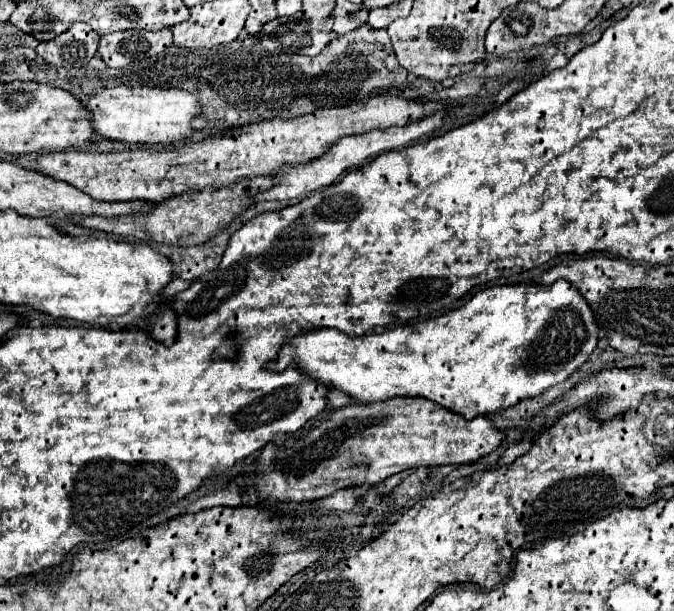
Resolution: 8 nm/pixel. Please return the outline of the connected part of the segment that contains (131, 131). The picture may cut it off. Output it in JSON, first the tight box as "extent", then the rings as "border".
{"extent":[81,85,199,143],"border":[[[117,85],[81,99],[91,115],[97,135],[125,143],[173,143],[191,137],[191,119],[199,113],[197,97],[173,87],[127,87]]]}

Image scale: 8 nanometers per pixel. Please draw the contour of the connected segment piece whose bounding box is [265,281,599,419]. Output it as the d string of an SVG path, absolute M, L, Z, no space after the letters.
M555 281L551 287L541 287L541 285L501 285L501 287L491 287L485 291L479 291L473 295L473 299L469 299L463 307L447 311L439 317L415 323L415 325L401 325L395 329L387 329L383 333L373 333L373 335L363 335L363 337L349 337L337 329L313 329L307 333L299 333L295 337L291 337L279 351L279 357L271 363L265 365L265 369L269 371L285 371L287 367L295 365L305 377L313 377L315 381L323 383L329 389L339 389L343 393L347 393L351 399L359 401L359 403L373 403L373 401L383 401L383 399L391 399L391 397L425 397L441 407L445 407L447 411L453 411L465 419L473 419L477 415L487 415L493 413L497 409L507 409L515 403L519 403L521 399L529 399L535 397L539 393L543 393L545 389L549 389L551 385L557 385L561 381L565 381L579 365L583 365L591 351L597 347L597 333L599 327L595 323L593 313L589 313L587 301L573 289L571 283L567 281Z

